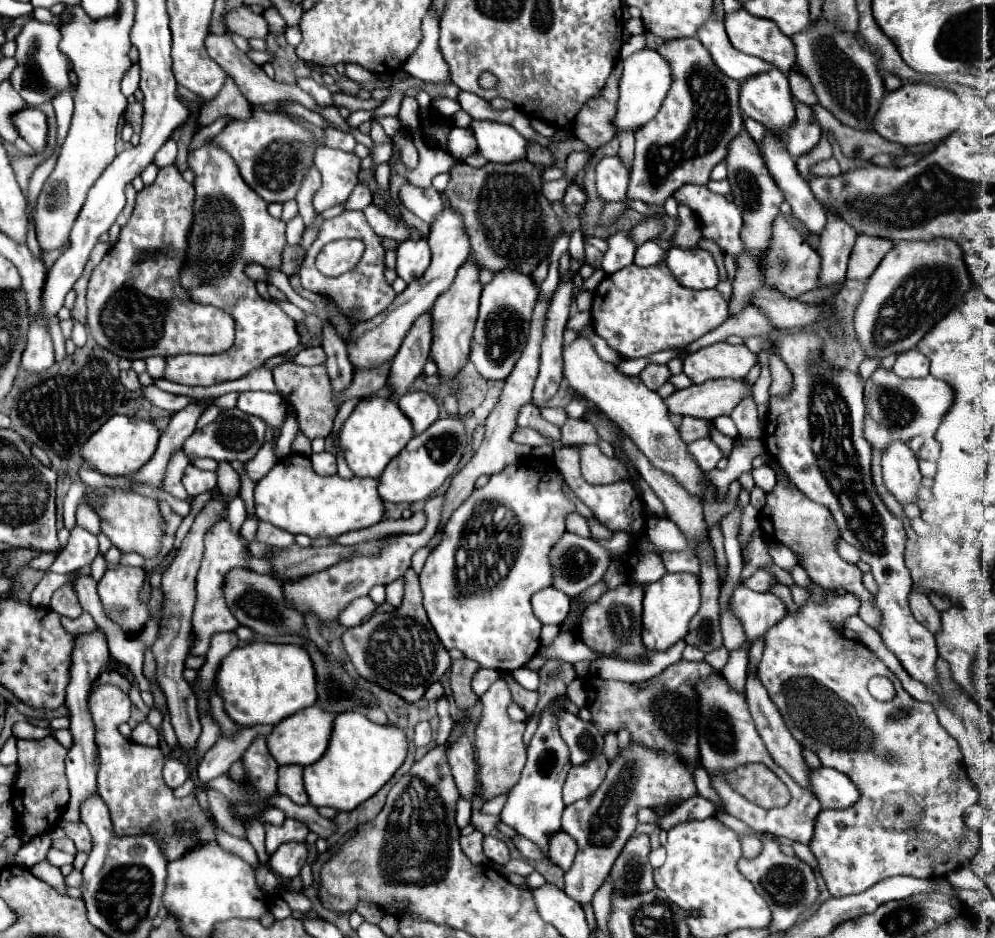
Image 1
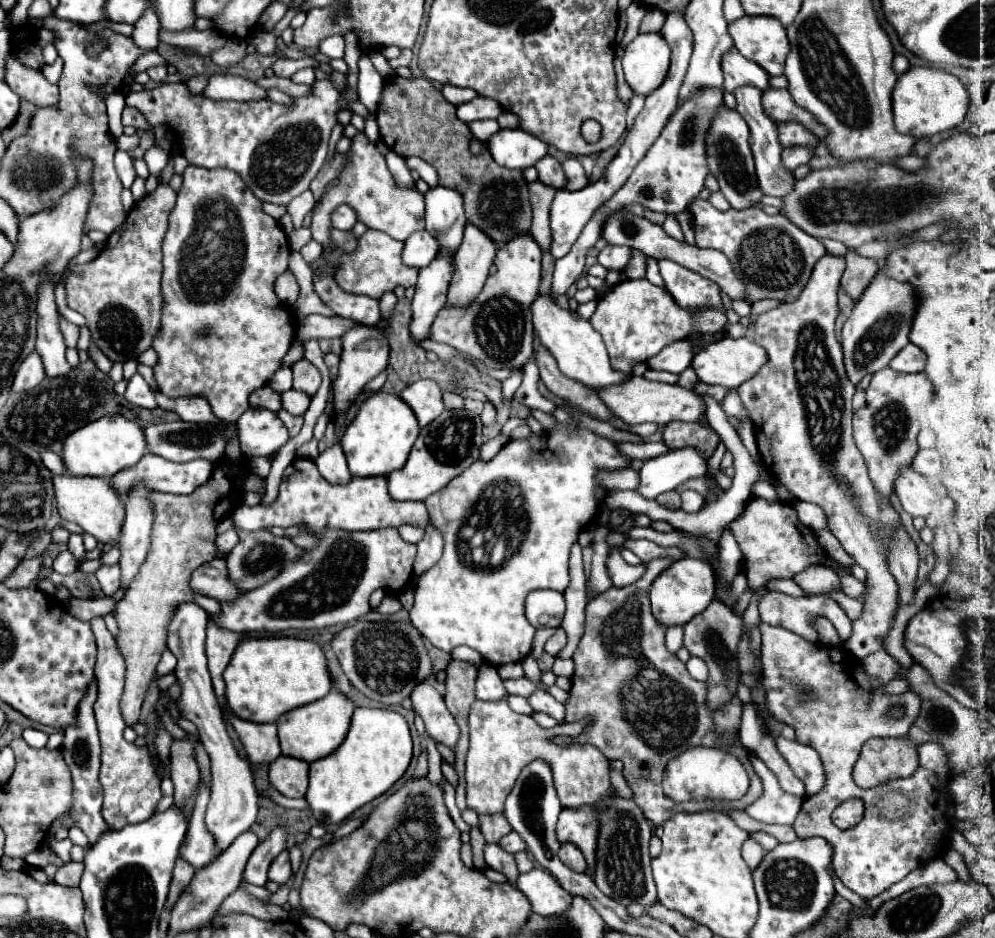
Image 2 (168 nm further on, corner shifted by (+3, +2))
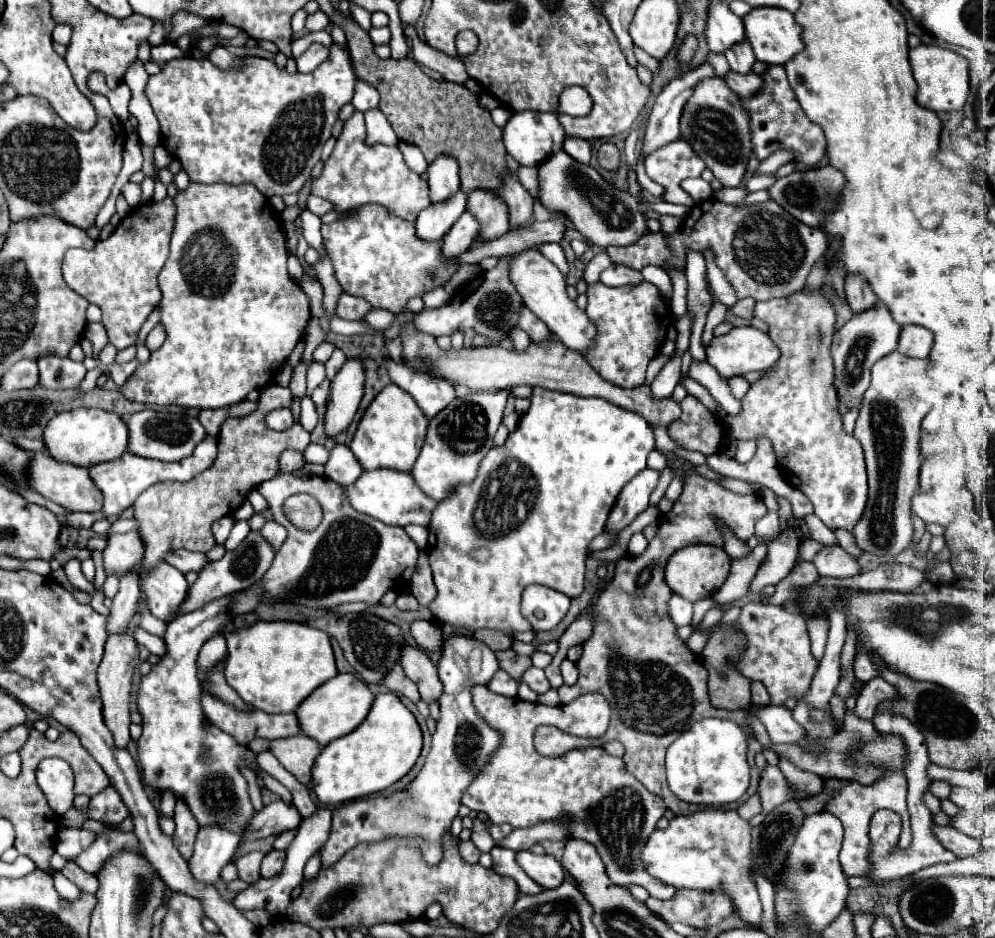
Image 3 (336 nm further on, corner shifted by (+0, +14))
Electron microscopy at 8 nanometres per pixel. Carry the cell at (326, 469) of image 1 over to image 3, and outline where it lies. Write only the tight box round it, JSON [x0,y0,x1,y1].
[325,444,363,486]

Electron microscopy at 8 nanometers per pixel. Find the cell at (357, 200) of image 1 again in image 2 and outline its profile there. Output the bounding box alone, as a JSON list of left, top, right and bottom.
[332,206,356,230]

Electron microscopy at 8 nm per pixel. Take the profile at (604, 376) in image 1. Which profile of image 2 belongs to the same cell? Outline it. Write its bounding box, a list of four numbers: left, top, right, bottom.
[530,294,628,388]

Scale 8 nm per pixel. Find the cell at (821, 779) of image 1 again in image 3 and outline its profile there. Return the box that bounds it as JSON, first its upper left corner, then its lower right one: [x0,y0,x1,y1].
[759,706,805,744]

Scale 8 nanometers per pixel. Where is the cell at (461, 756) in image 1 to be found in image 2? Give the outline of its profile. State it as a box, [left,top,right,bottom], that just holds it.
[410,680,460,748]

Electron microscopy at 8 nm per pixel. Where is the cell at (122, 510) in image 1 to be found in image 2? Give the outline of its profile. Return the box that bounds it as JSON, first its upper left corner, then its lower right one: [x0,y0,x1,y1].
[52,474,124,542]

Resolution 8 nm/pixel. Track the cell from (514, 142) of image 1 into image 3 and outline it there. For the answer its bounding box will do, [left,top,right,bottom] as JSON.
[503,112,565,166]

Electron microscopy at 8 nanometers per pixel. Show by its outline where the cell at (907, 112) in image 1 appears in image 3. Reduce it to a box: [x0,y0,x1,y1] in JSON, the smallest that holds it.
[909,46,969,112]

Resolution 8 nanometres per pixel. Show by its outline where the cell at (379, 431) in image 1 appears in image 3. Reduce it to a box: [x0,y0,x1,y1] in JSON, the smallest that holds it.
[351,384,429,472]

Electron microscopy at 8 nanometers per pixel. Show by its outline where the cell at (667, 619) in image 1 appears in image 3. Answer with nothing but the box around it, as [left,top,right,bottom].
[665,544,731,602]

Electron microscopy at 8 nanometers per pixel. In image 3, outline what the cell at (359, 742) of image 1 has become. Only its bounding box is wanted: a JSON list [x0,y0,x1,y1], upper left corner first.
[313,694,423,806]

